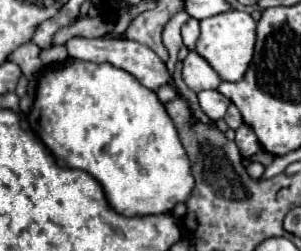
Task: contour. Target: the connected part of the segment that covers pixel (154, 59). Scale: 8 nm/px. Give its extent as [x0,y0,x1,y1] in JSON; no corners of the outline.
[65,37,169,91]

